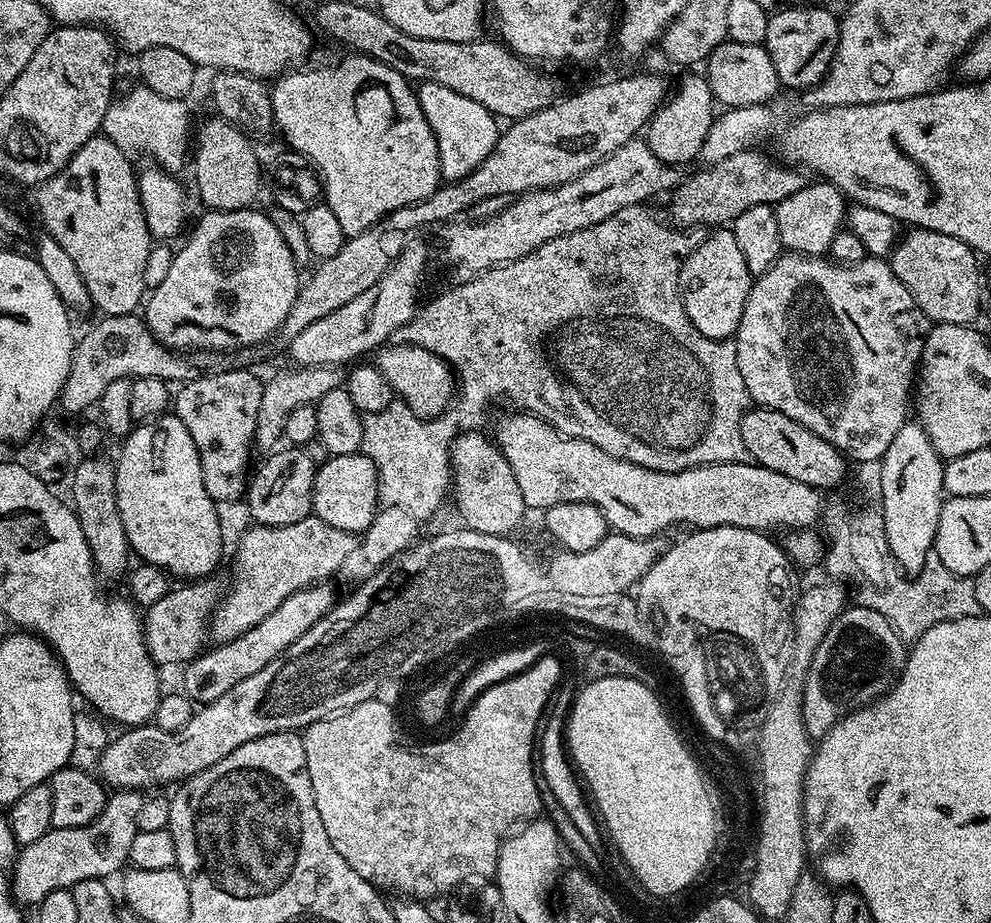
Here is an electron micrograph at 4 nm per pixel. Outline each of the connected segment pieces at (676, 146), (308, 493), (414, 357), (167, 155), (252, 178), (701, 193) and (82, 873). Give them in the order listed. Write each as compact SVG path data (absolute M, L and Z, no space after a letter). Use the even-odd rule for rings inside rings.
M703 75L682 77L646 125L646 142L650 150L654 150L659 160L673 166L685 166L692 159L695 161L714 119L712 108L714 101L707 79Z
M284 446L273 451L272 456L260 469L255 469L246 488L248 496L248 512L257 524L266 526L290 526L294 522L302 522L302 518L313 515L312 491L318 467L317 461L307 456L300 446Z
M392 342L375 353L374 363L382 378L390 382L393 393L421 418L440 416L447 412L454 400L458 385L452 367L438 354L417 344Z
M137 86L130 89L121 100L120 97L113 99L112 105L106 110L103 135L108 136L110 142L117 144L124 152L141 152L159 167L170 173L180 174L183 168L185 171L186 161L190 156L186 105L184 100L162 98L162 94L154 94L154 90Z
M213 118L213 120L209 122L208 128L212 132L202 133L201 136L200 136L200 141L198 141L197 144L196 144L196 141L195 141L194 155L191 157L191 160L190 160L190 172L191 172L191 168L192 168L192 176L193 176L194 179L196 179L196 188L197 188L198 191L200 191L201 202L204 203L204 204L208 204L208 205L204 205L204 206L207 206L209 209L212 209L212 210L215 210L215 211L218 211L218 212L233 212L234 209L236 209L236 208L249 207L249 205L251 205L253 203L251 200L254 199L255 196L258 195L259 192L260 192L260 180L259 180L258 177L255 176L254 173L252 173L252 171L254 171L255 168L256 168L256 164L255 164L256 152L255 152L254 149L252 149L253 141L251 139L249 139L249 137L245 136L244 133L239 131L239 130L229 130L230 125L229 125L228 121L226 121L226 120L221 120L219 118ZM228 160L237 160L237 162L240 163L240 164L245 163L244 168L245 168L246 171L248 171L248 173L244 173L244 168L240 164L228 165Z
M749 150L722 158L722 162L717 164L701 167L701 172L694 176L685 175L671 197L675 223L728 226L734 218L738 218L738 214L742 214L742 210L750 210L750 206L759 204L775 206L782 202L782 198L790 198L794 190L804 188L806 176L801 169L773 160L767 160L760 150Z
M113 791L94 822L77 828L52 827L38 842L23 845L12 869L12 899L21 906L35 906L46 894L54 894L54 890L70 890L78 882L86 882L86 878L103 880L112 878L116 871L119 873L128 864L130 842L134 842L137 832L138 810L142 810L144 802L145 797L139 791Z

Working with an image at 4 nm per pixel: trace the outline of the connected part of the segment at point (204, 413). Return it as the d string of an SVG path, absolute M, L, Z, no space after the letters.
M233 366L227 372L201 374L197 380L187 381L177 396L175 393L174 415L194 438L202 462L202 482L206 482L212 500L232 500L249 483L248 459L254 453L261 387L261 377L256 377L252 370Z

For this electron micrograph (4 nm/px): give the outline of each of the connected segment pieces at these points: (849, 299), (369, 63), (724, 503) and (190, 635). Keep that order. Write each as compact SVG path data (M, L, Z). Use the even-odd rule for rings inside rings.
M785 251L762 275L752 281L752 289L746 298L746 306L742 310L742 318L738 322L738 330L734 337L736 361L742 374L742 382L746 382L749 401L761 408L773 408L786 418L794 418L806 430L814 430L818 438L826 438L830 446L834 446L849 461L880 460L886 450L890 450L890 442L894 442L894 434L902 430L902 426L910 416L910 401L914 396L914 381L918 376L920 355L924 340L928 336L930 321L928 316L914 302L914 294L898 282L898 274L894 274L891 263L878 256L868 256L856 264L837 264L824 256L807 256L801 252Z
M359 54L344 55L348 56L334 61L333 64L324 64L321 68L301 67L299 70L289 70L271 85L270 91L272 93L276 128L278 132L284 135L284 140L288 143L285 145L293 152L301 152L308 159L308 163L319 172L323 199L330 206L330 210L334 210L334 215L338 218L338 223L342 226L345 237L349 237L362 234L367 228L377 224L389 212L430 198L430 194L434 194L434 190L440 187L442 177L440 174L440 163L438 162L438 142L430 130L430 122L426 122L426 114L422 114L422 106L420 105L417 89L413 87L405 76L398 74L398 70L394 70L374 58Z
M512 410L509 416L504 416L496 424L496 436L494 435L494 443L499 448L501 454L506 458L506 462L510 462L510 470L514 470L514 478L518 482L518 486L522 489L522 498L525 505L529 509L537 508L543 510L550 506L558 506L562 502L586 502L598 506L598 510L602 512L606 518L609 529L613 533L621 536L634 536L637 538L656 538L667 528L672 528L675 524L689 524L687 527L692 530L702 528L717 528L718 526L734 526L735 528L754 528L757 530L772 530L768 528L784 528L783 530L808 530L813 527L812 523L819 521L822 516L822 503L820 504L821 493L815 488L806 486L802 482L794 482L794 478L786 478L786 474L778 474L774 470L764 468L755 462L745 462L742 464L703 464L697 468L687 468L681 472L659 472L658 470L650 470L638 466L634 462L626 462L614 458L604 448L594 446L594 442L582 440L575 435L559 436L554 429L551 428L549 421L545 417L537 416L533 413L523 410Z
M210 575L191 582L181 583L179 585L181 588L173 587L162 598L158 598L158 602L154 602L154 606L150 606L143 613L144 641L148 647L150 658L156 665L180 664L179 666L184 666L189 660L193 660L194 657L205 651L204 639L207 641L210 636L212 613L215 612L217 604L220 603L226 591L225 581L216 579L215 575Z

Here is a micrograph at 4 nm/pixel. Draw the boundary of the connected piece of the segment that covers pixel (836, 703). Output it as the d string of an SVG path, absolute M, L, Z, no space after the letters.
M845 607L830 630L826 630L826 638L822 638L810 662L802 698L802 718L808 735L825 736L843 716L879 700L896 683L905 659L905 641L878 610Z

